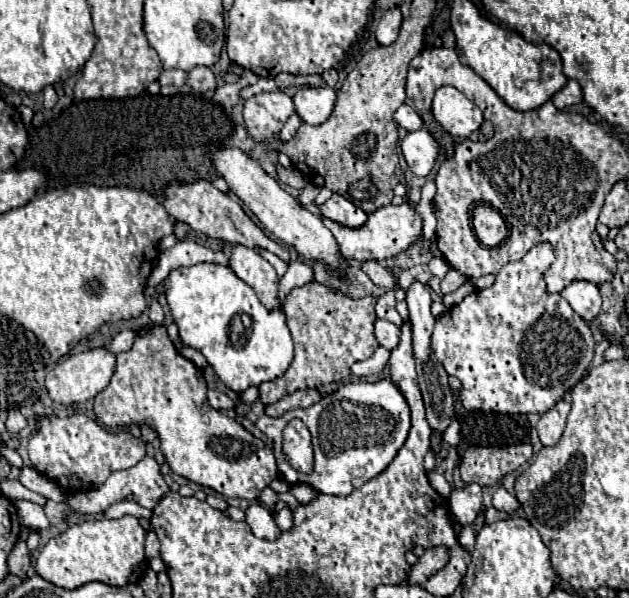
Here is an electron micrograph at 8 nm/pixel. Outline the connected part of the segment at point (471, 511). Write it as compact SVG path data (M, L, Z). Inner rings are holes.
M477 483L453 489L449 497L449 511L461 525L471 525L481 507L481 487Z

